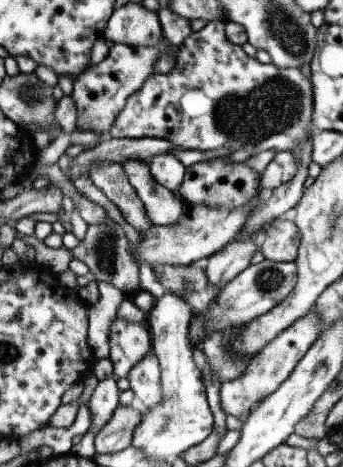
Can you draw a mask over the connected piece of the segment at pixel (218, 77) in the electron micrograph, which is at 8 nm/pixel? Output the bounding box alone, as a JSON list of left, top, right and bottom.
[110,20,318,154]

